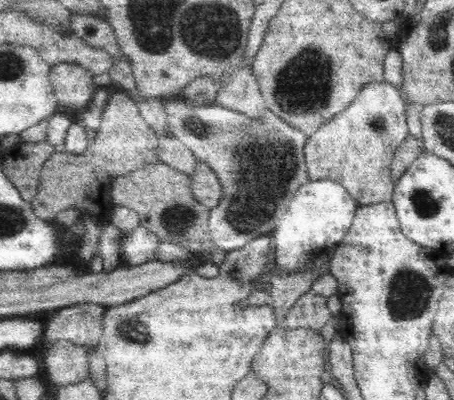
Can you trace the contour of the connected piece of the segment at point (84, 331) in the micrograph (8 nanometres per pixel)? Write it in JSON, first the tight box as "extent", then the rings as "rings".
{"extent":[44,303,106,347],"rings":[[[81,303],[55,311],[46,320],[44,338],[49,342],[66,340],[96,347],[102,335],[106,310],[95,303]]]}

